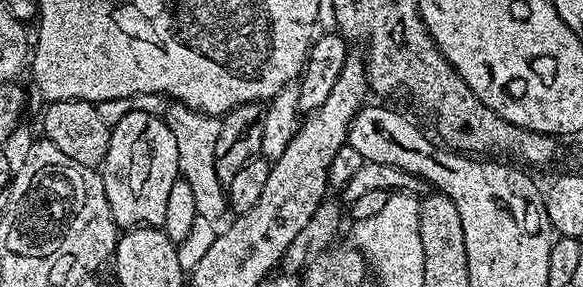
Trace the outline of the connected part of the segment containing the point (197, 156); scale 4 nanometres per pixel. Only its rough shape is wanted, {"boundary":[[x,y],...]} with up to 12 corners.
{"boundary":[[166,95],[96,104],[102,121],[141,111],[178,141],[178,165],[199,218],[229,214],[214,169],[221,120]]}

